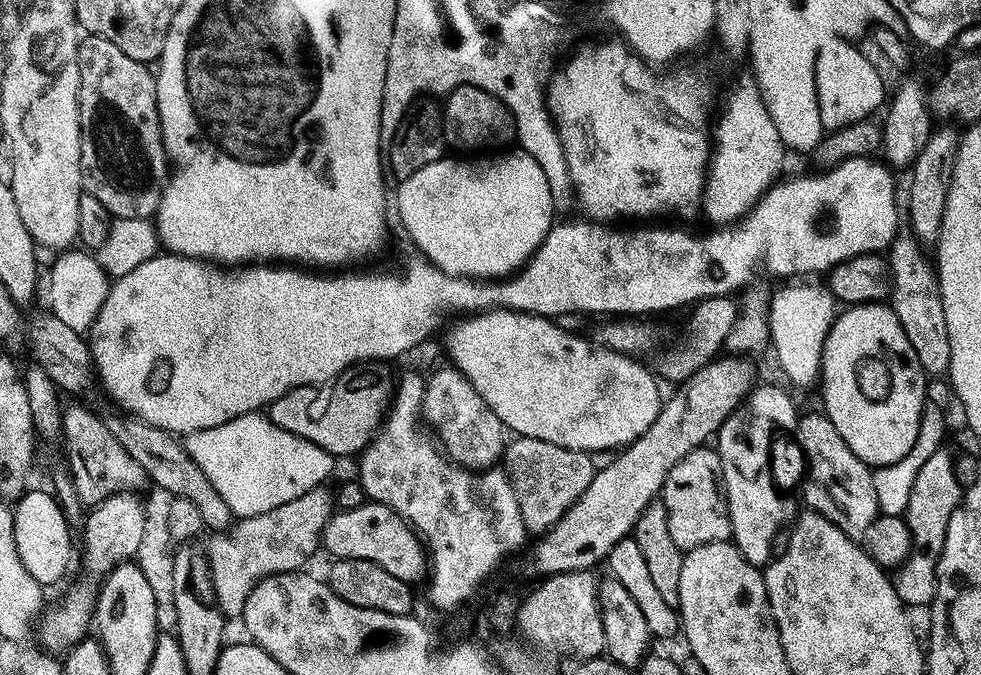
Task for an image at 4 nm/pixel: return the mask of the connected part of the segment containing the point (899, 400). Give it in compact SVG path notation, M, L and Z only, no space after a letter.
M887 303L853 304L845 307L837 315L836 319L832 321L830 330L826 334L826 342L820 359L818 388L824 391L822 411L825 416L830 418L830 422L834 422L834 426L838 429L838 434L842 434L846 446L850 446L850 450L854 450L854 454L858 454L858 458L862 458L864 464L869 466L893 464L898 462L898 458L906 458L906 454L910 454L910 446L914 446L914 438L918 438L918 426L920 425L922 410L926 403L924 380L926 381L926 374L918 362L918 354L914 354L914 346L910 346L910 338L906 338L906 330L902 330L902 322L898 322L898 314L894 314L894 310Z

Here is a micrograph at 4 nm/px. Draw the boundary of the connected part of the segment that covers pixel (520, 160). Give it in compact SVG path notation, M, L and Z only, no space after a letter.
M500 150L495 154L480 154L477 160L451 160L445 158L438 162L430 162L430 166L422 166L422 170L418 170L418 174L410 174L410 178L399 181L397 192L394 192L394 212L400 215L400 224L408 231L410 239L416 243L415 251L424 259L435 266L441 268L446 274L451 276L465 276L471 280L499 280L507 278L514 272L519 272L523 268L525 262L531 258L538 250L538 246L546 238L548 231L552 229L554 217L552 217L552 207L554 201L552 199L552 191L550 190L550 182L546 182L546 174L542 174L542 166L538 166L538 162L534 162L534 158L530 158L530 154L519 150Z

